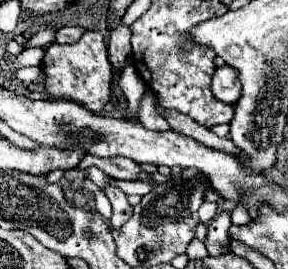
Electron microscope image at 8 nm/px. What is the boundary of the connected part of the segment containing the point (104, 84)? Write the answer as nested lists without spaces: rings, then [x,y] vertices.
[[[87,30],[82,38],[74,44],[50,44],[44,54],[44,86],[46,94],[54,100],[72,100],[88,108],[90,112],[100,112],[108,100],[112,90],[114,72],[110,68],[108,46],[104,36],[95,30]]]

